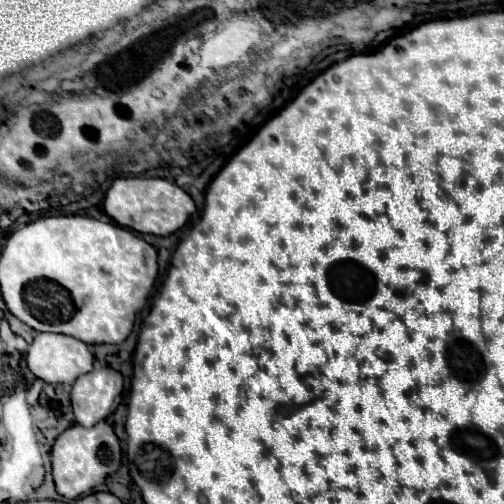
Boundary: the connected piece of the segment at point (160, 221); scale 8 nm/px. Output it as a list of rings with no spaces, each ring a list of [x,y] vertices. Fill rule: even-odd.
[[[116,178],[106,192],[104,210],[120,226],[142,234],[168,236],[188,222],[190,214],[196,212],[196,204],[178,184],[166,178]]]

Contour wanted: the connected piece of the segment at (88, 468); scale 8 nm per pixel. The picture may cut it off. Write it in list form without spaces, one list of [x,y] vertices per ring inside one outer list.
[[[102,420],[92,428],[84,428],[78,424],[66,428],[56,438],[50,458],[52,458],[52,476],[58,494],[62,494],[66,500],[74,500],[78,496],[90,494],[92,488],[100,486],[106,476],[114,474],[120,468],[122,450],[112,426],[106,420]]]

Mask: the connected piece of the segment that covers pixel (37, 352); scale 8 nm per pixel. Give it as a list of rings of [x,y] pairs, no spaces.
[[[38,332],[26,354],[26,362],[28,362],[30,372],[48,384],[72,384],[80,374],[92,372],[94,356],[92,356],[88,344],[84,344],[72,336]]]

